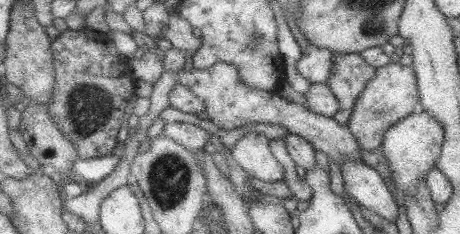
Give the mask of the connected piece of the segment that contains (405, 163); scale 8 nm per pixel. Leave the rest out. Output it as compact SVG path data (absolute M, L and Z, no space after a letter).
M424 110L420 114L409 114L383 132L378 153L381 153L387 162L390 170L389 180L393 182L397 192L403 192L404 198L405 194L414 194L420 178L423 176L425 179L426 174L436 165L443 136L441 124Z

